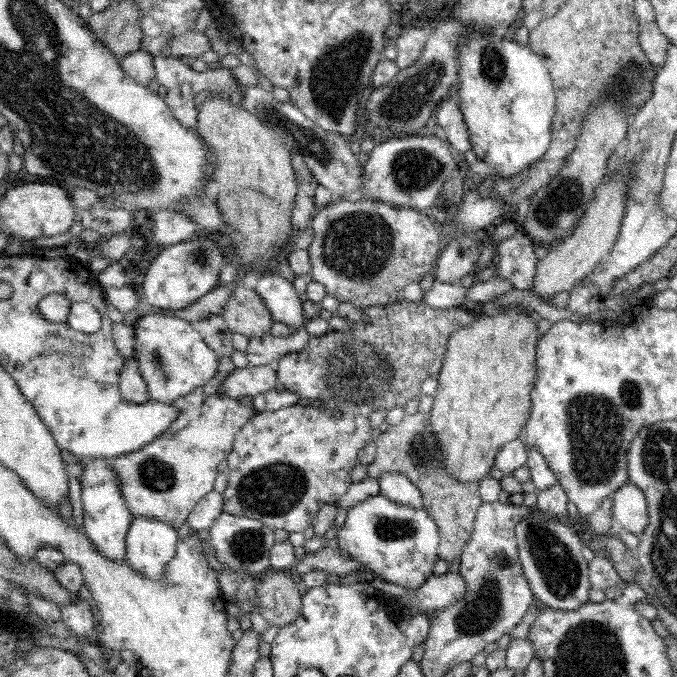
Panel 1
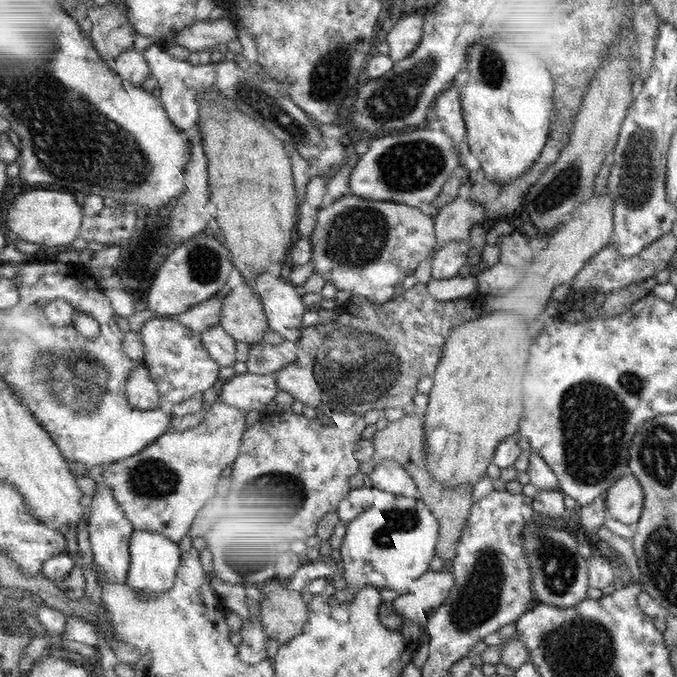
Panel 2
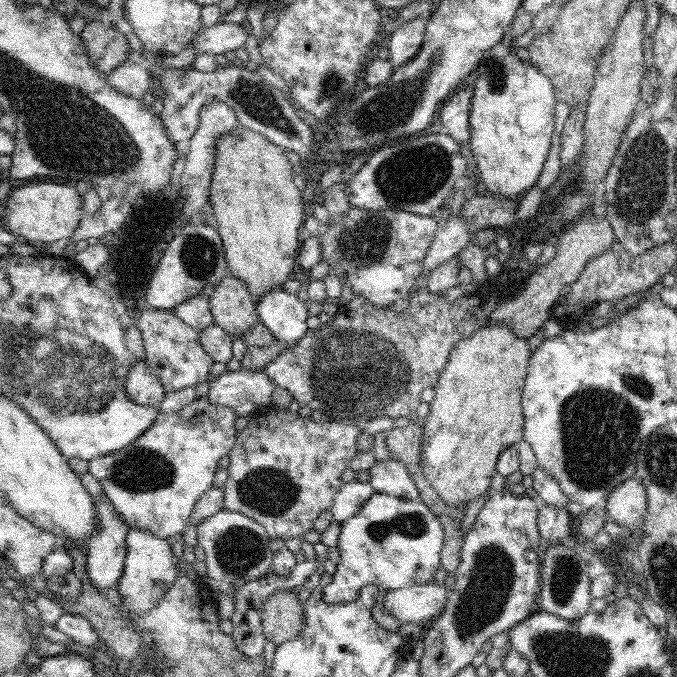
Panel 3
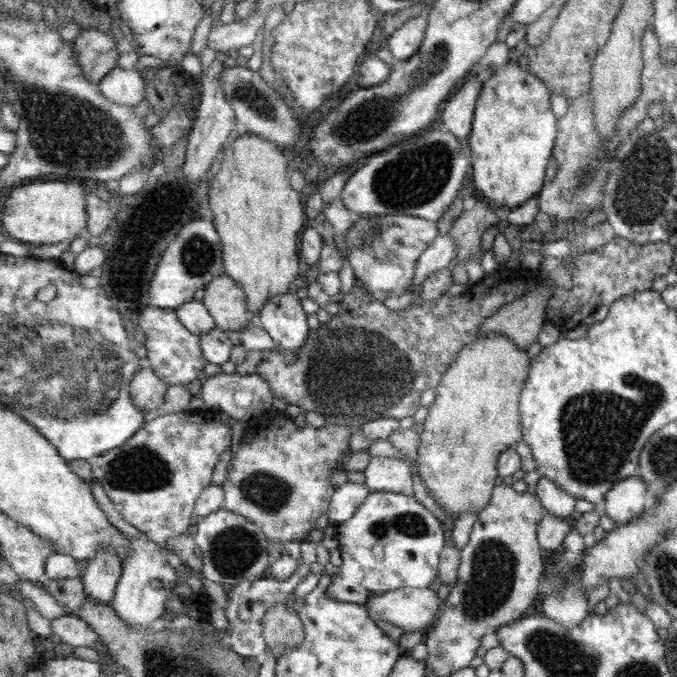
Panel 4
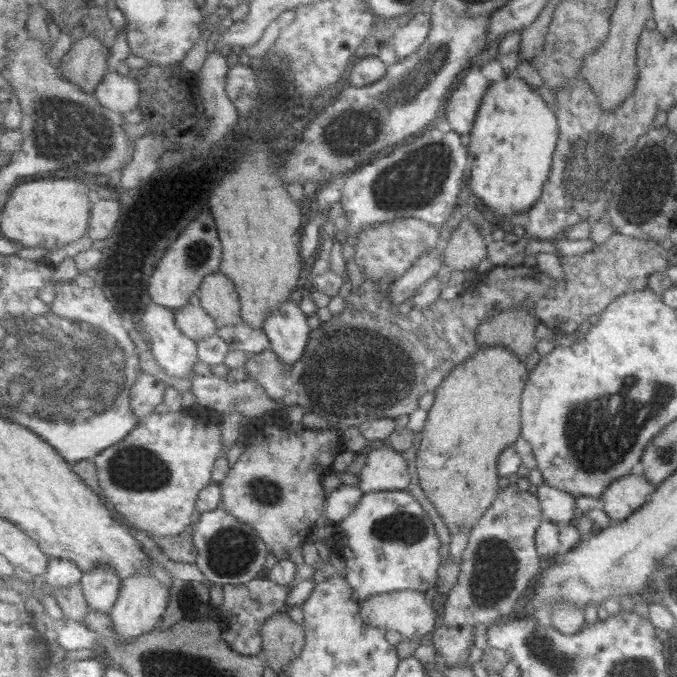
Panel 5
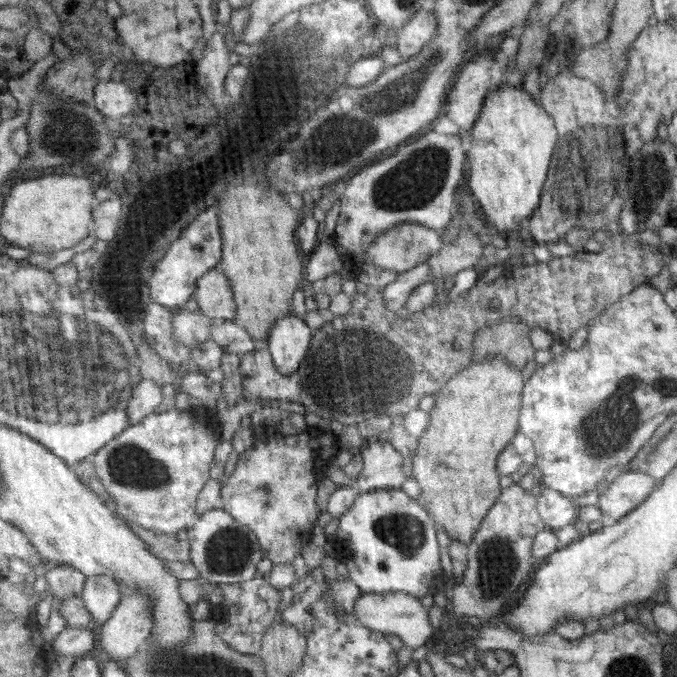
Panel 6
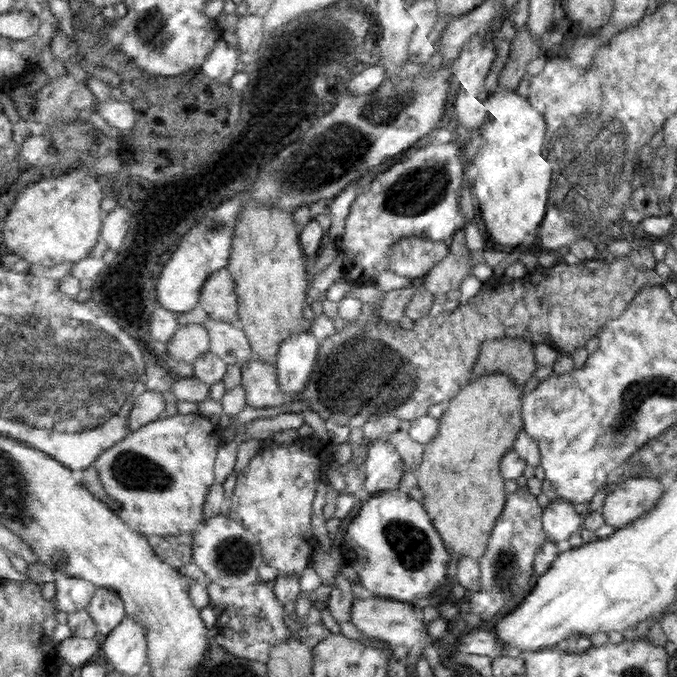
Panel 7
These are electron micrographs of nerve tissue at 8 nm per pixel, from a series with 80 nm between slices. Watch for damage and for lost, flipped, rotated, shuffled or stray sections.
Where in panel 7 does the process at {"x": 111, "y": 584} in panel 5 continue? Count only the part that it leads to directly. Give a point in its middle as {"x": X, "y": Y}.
{"x": 108, "y": 609}

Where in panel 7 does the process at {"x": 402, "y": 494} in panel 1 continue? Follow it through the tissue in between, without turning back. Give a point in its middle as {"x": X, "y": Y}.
{"x": 385, "y": 467}

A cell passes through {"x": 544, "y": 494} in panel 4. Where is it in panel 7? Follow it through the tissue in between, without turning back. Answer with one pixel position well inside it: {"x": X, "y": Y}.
{"x": 561, "y": 521}

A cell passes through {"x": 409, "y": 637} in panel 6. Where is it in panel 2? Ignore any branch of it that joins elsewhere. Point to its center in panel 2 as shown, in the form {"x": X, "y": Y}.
{"x": 432, "y": 591}

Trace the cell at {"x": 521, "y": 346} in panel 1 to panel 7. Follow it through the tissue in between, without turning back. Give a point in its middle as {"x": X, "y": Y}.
{"x": 463, "y": 490}

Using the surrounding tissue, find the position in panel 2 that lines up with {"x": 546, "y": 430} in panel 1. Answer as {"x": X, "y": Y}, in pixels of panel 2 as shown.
{"x": 543, "y": 424}

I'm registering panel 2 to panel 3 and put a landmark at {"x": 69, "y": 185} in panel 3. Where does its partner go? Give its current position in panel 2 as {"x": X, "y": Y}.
{"x": 72, "y": 191}

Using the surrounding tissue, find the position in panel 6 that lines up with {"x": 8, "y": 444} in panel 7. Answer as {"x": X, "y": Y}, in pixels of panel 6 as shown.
{"x": 2, "y": 437}

